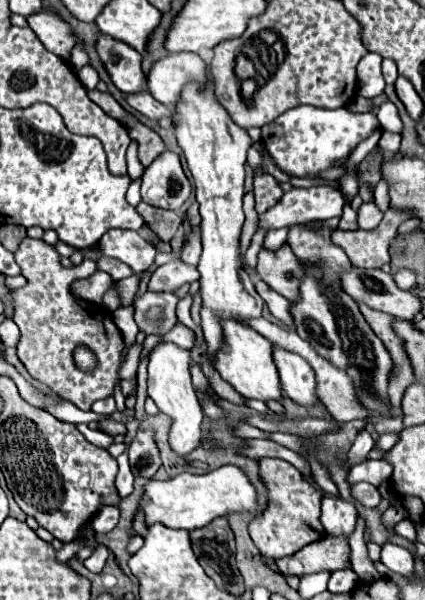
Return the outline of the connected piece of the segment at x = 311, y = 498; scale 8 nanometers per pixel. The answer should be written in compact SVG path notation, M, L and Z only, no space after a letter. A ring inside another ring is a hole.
M264 457L260 459L260 475L268 487L268 509L262 511L250 525L250 537L268 559L278 559L296 553L308 543L314 543L324 537L324 527L320 523L320 499L322 493L308 481L302 479L302 473L282 461Z

